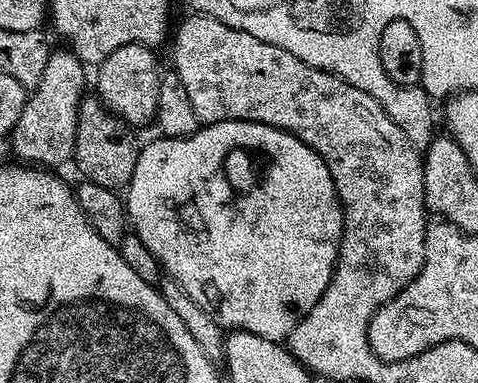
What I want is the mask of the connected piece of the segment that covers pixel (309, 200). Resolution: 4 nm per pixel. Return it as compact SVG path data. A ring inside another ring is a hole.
M249 120L204 124L189 136L161 135L159 139L152 140L140 148L134 174L126 189L126 211L131 231L138 238L142 238L146 250L154 254L163 275L176 282L222 329L258 334L258 338L277 342L287 341L288 335L298 326L300 319L310 314L310 310L314 310L318 298L322 298L326 286L330 286L330 278L336 268L338 245L344 233L344 207L336 197L334 178L326 162L294 134L269 124Z

